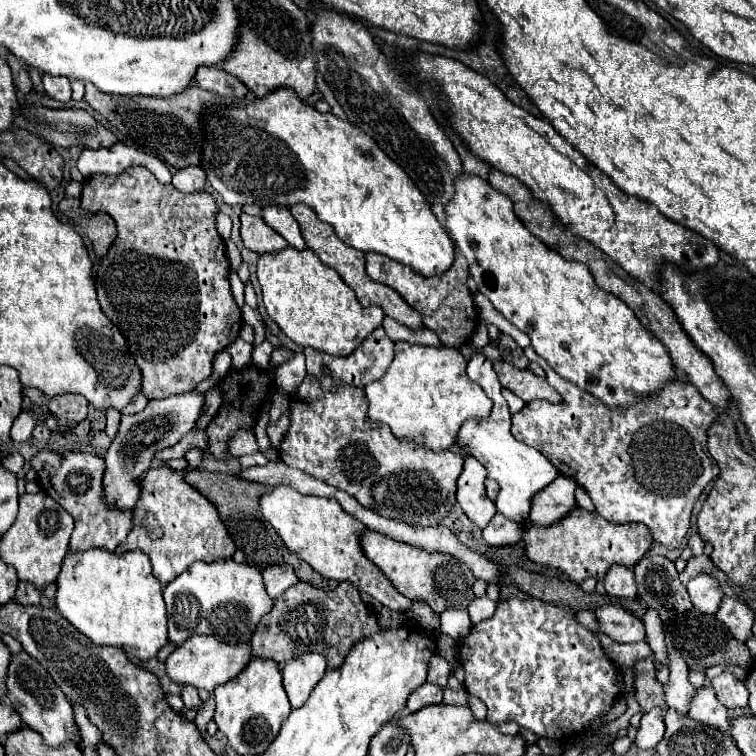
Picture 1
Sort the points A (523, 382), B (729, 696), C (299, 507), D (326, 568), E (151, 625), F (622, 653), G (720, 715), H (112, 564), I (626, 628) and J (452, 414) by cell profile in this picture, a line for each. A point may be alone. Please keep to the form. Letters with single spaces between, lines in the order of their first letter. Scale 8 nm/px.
A
B
C D
E H
F
G
I
J

